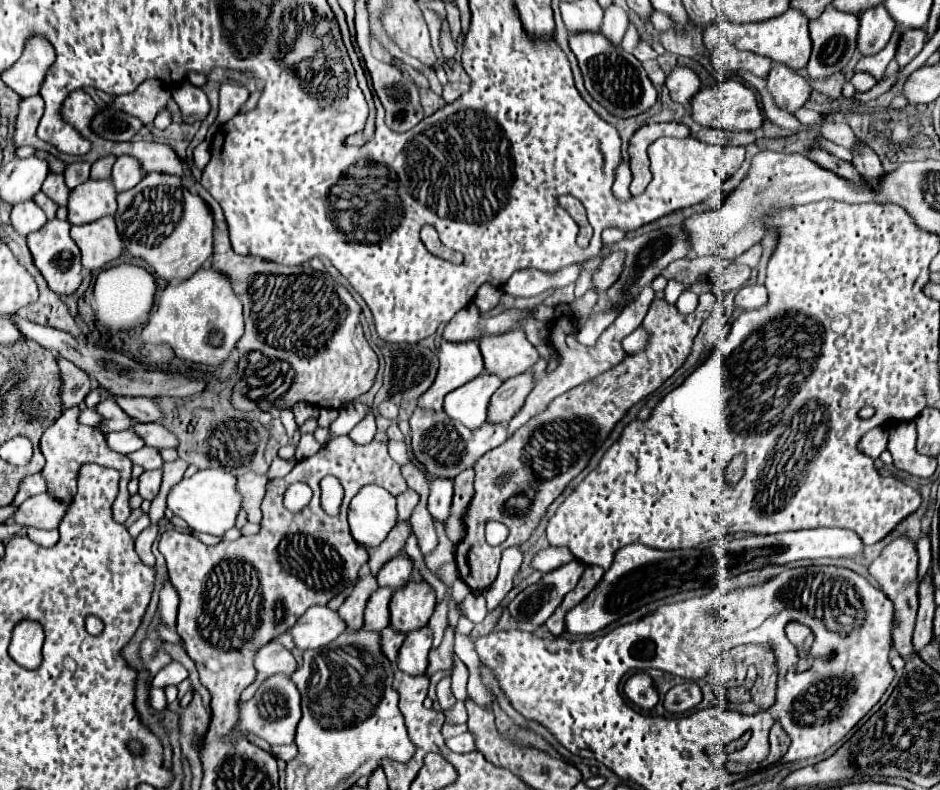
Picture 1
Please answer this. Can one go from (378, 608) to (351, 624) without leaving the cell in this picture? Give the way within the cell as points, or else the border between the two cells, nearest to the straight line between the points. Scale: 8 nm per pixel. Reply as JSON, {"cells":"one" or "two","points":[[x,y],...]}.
{"cells":"two","points":[[363,629],[366,604],[368,603],[370,596],[379,587]]}

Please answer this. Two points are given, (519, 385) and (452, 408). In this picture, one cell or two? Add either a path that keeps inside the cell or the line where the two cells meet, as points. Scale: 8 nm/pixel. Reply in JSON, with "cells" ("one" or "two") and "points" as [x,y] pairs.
{"cells":"two","points":[[485,423],[490,398],[503,383]]}

